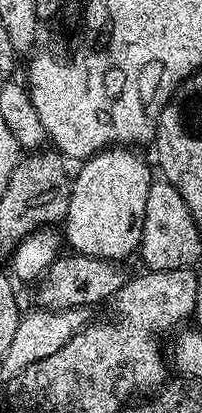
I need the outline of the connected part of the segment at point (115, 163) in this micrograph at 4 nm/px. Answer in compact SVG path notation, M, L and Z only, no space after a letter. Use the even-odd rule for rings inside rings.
M112 147L110 149L103 149L99 153L95 153L93 156L86 158L86 160L84 160L82 164L80 164L83 166L80 167L79 174L77 172L74 174L73 180L71 182L71 194L69 195L69 211L67 212L67 220L65 222L65 228L67 228L67 233L65 232L65 241L68 246L72 245L70 248L74 250L74 252L83 253L86 257L99 257L103 261L113 261L119 263L122 262L122 257L127 257L130 255L130 253L134 254L136 250L138 250L139 244L141 243L141 239L143 238L143 224L145 223L145 203L147 202L147 200L149 200L149 187L151 186L153 180L153 174L151 174L152 166L149 164L149 161L149 166L147 166L146 159L143 158L142 155L139 153L142 152L136 151L134 148L131 147Z

